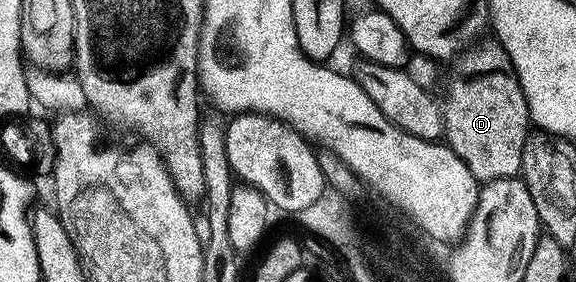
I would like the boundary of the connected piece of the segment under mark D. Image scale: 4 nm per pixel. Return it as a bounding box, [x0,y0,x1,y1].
[442,41,531,183]

